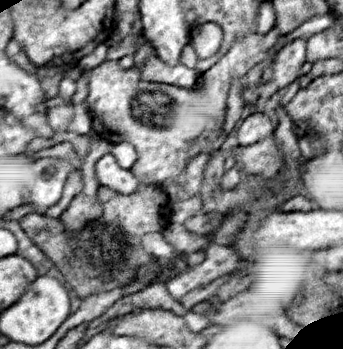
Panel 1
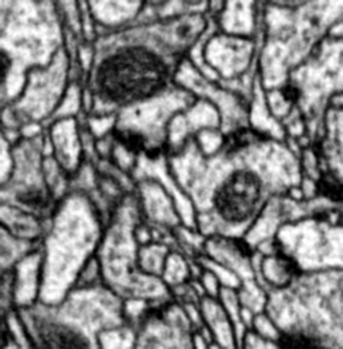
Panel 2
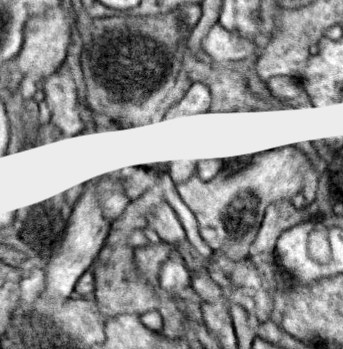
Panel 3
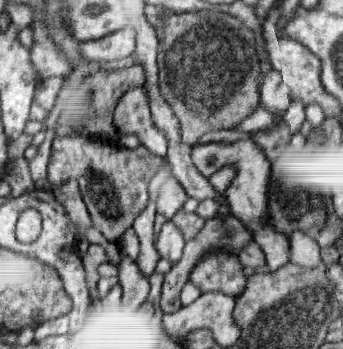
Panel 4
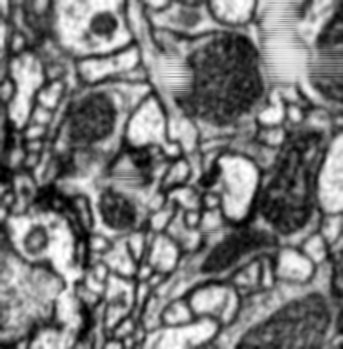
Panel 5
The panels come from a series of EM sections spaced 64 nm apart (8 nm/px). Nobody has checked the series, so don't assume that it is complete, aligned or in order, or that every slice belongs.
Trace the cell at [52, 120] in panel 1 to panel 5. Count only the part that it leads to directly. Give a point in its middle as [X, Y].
[49, 95]

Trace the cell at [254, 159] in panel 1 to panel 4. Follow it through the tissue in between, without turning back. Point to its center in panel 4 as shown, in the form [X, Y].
[190, 223]

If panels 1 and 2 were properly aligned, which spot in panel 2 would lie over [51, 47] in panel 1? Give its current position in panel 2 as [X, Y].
[336, 133]

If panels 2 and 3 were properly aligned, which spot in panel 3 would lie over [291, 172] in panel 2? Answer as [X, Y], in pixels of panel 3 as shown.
[297, 175]

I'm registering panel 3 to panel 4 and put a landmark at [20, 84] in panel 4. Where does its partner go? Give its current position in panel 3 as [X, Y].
[322, 81]

